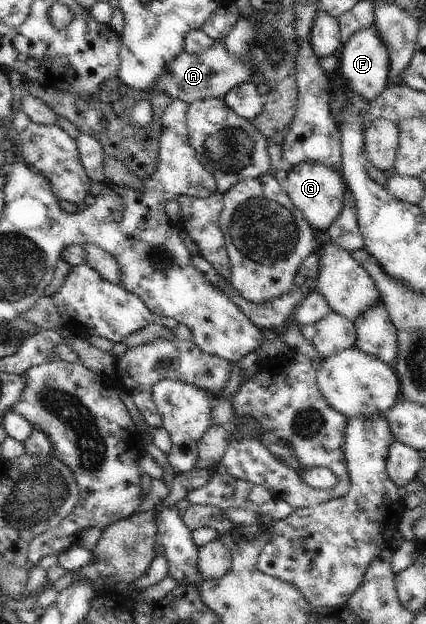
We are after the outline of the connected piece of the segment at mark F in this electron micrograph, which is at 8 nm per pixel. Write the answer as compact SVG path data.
M375 24L355 32L343 45L338 57L338 72L350 89L370 103L382 94L389 80L390 61L389 52L380 38Z

